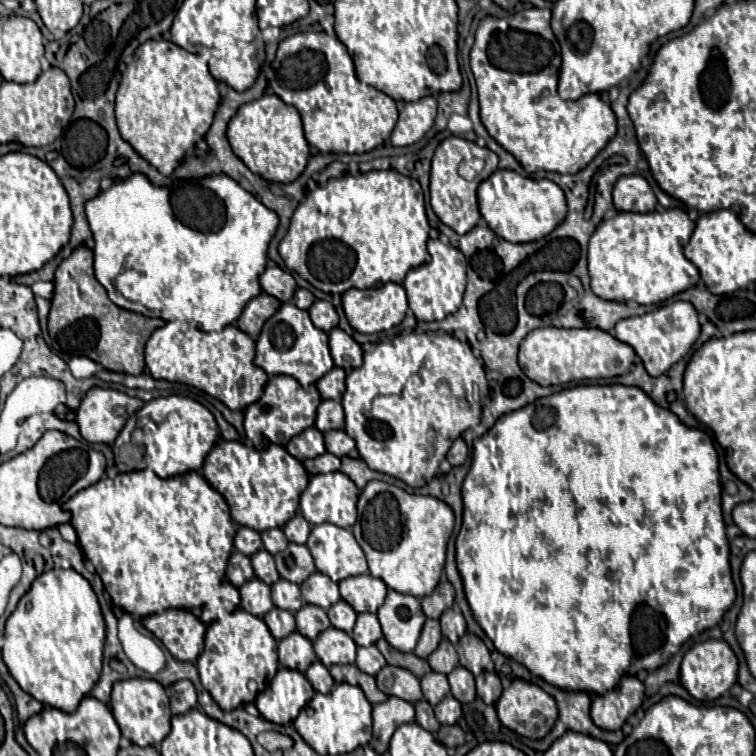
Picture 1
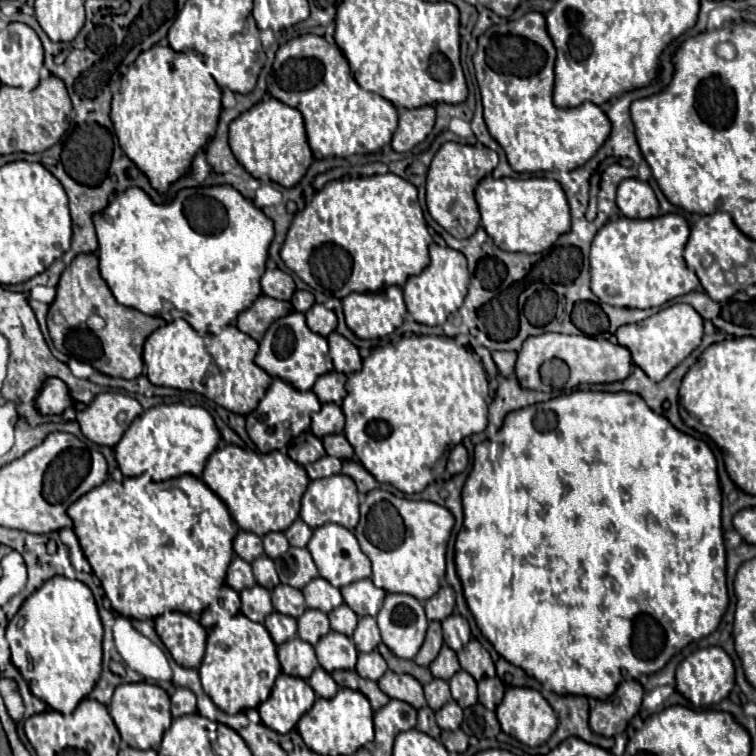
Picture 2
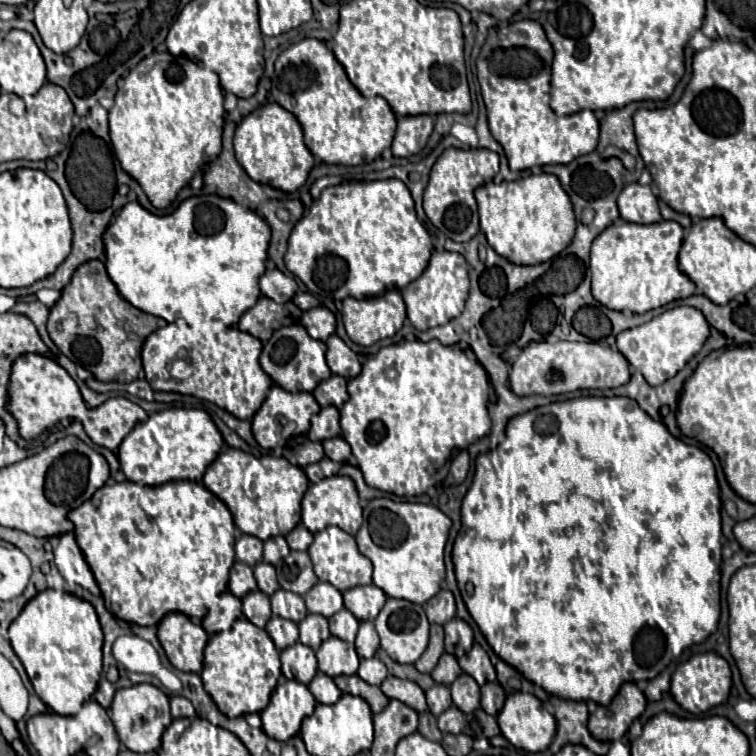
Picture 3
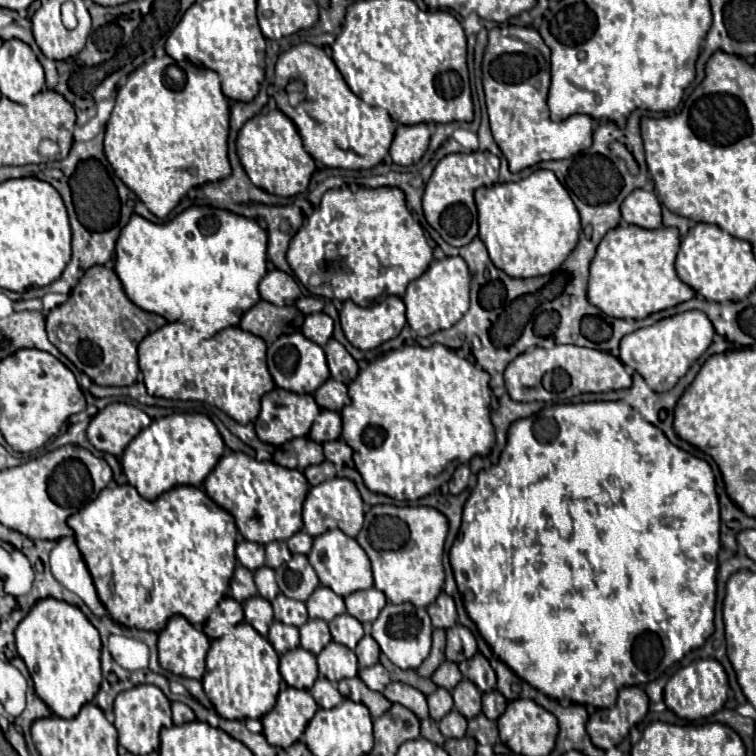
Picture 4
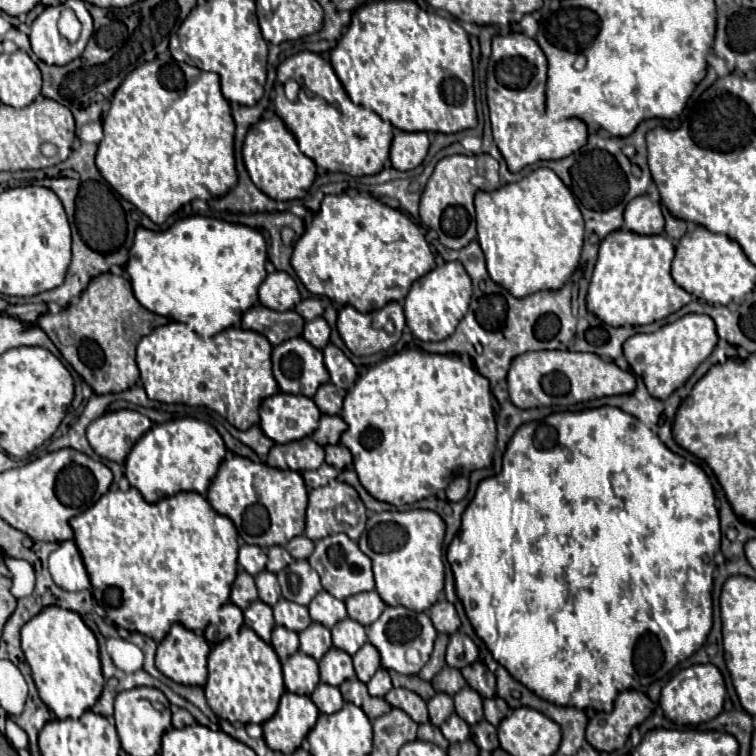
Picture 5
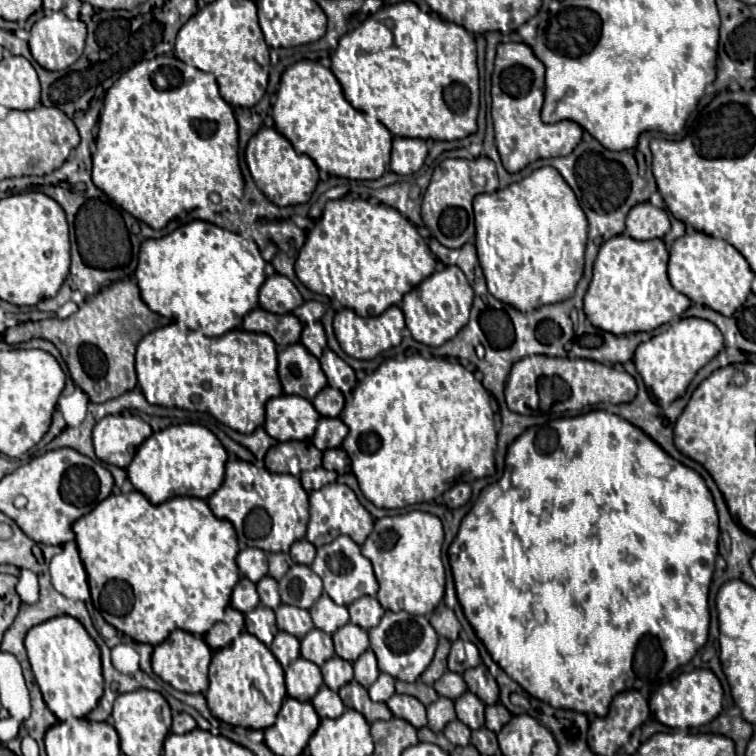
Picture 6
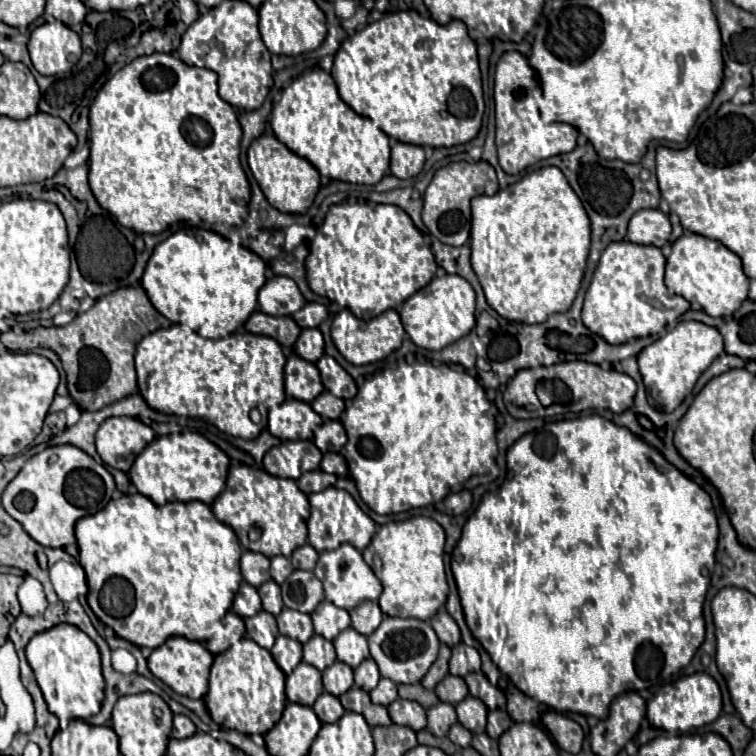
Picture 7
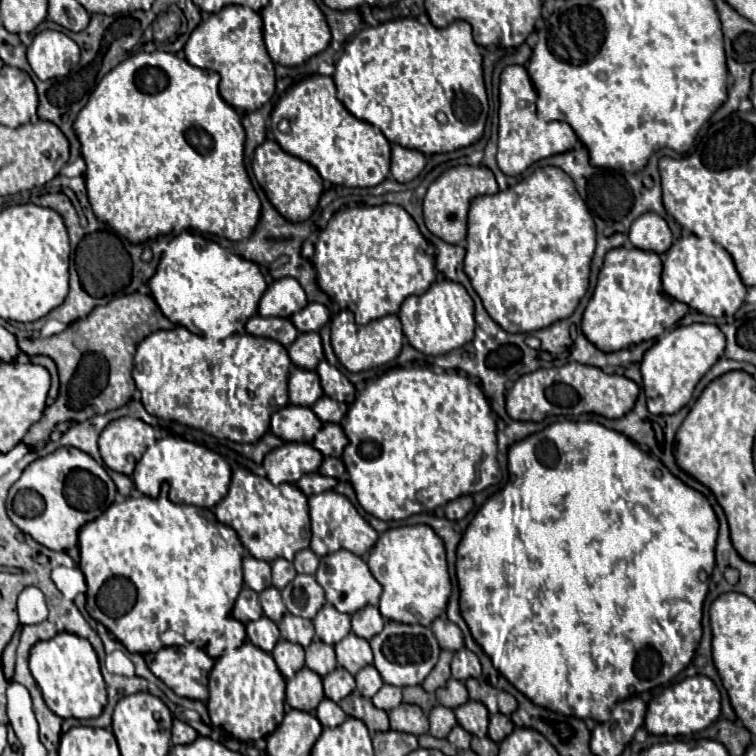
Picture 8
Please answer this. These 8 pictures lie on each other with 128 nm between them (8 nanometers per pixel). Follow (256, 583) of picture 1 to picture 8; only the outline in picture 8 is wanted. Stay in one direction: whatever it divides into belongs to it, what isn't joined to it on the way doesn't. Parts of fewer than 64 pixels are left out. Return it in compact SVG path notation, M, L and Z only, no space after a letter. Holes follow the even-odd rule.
M262 616L260 620L254 620L252 624L246 624L246 634L248 634L248 640L262 648L264 652L272 652L272 648L276 646L278 638L280 638L280 632L278 632L278 626L268 620L266 616Z

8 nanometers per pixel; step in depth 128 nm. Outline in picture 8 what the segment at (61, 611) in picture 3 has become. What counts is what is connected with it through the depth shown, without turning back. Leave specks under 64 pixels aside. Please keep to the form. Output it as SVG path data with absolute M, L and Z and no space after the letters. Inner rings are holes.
M60 632L50 640L36 642L30 650L30 672L44 694L44 702L60 718L96 718L106 706L106 684L100 662L86 638Z

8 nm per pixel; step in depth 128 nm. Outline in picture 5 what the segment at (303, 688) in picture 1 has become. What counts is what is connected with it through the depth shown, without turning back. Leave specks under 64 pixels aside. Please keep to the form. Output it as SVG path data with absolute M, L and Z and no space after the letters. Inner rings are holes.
M284 692L276 714L262 724L264 740L272 750L290 754L294 752L306 734L314 728L318 718L318 708L312 704L310 696L298 696Z

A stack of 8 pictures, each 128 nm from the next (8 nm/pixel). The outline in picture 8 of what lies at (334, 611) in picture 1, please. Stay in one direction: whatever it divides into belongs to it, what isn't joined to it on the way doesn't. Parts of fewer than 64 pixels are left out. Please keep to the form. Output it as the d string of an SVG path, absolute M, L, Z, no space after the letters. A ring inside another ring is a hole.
M350 632L346 638L342 638L334 648L336 648L338 664L344 666L352 674L362 670L366 664L372 664L372 650L370 650L368 642L360 636L356 636L354 632Z

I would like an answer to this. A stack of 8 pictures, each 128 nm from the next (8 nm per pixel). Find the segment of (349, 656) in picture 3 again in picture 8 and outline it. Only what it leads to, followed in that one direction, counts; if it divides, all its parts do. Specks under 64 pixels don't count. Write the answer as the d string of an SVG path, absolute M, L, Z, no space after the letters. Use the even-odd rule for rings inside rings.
M336 666L322 680L324 680L324 694L326 694L326 698L330 698L334 702L340 702L344 696L348 696L354 690L354 676L346 668L342 668L342 666Z

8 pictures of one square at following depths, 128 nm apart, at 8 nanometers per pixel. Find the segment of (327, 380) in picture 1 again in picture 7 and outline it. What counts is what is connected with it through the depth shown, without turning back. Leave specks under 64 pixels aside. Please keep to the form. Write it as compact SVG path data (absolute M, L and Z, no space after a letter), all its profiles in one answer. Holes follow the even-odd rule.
M322 392L322 394L312 402L312 408L314 408L322 418L338 420L340 414L344 412L344 400L340 400L338 396L332 396L330 392Z

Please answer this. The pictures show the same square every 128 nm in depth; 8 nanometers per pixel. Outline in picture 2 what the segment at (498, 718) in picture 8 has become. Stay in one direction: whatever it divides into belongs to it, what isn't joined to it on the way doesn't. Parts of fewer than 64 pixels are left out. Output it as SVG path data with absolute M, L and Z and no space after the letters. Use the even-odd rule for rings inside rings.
M484 678L477 683L478 700L488 708L494 710L504 696L504 684L500 678Z

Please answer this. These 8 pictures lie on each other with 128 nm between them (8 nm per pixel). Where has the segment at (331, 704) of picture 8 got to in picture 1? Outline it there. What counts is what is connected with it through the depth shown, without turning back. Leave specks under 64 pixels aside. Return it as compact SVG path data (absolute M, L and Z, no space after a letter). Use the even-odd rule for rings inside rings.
M316 660L316 662L312 662L312 664L308 666L306 676L308 676L308 682L312 684L312 688L314 688L316 692L322 692L322 694L330 692L330 690L334 688L334 684L336 684L336 682L332 680L328 668L324 668L324 664L320 664L320 660Z

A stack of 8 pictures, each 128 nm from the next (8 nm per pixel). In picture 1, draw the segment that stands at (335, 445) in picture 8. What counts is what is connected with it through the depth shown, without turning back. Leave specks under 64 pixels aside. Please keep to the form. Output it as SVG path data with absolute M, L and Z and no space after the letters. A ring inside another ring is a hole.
M322 400L318 406L318 416L314 424L320 432L334 428L344 428L344 408L338 400Z

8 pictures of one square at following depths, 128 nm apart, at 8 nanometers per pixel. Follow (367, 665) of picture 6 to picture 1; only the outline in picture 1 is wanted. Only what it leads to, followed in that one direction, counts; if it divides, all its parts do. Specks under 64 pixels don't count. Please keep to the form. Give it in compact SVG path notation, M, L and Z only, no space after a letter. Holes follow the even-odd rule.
M370 612L358 614L356 626L352 630L352 638L358 646L376 644L378 638L382 638L382 628L380 628L380 622L378 622L378 616L370 614Z

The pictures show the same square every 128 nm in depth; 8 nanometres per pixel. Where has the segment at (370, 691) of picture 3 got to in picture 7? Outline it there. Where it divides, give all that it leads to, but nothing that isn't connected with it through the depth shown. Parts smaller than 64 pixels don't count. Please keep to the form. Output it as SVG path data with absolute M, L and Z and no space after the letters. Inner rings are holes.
M362 692L362 716L366 718L366 722L370 722L370 726L390 726L392 720L388 716L388 710L384 706L372 704L370 696L366 692Z

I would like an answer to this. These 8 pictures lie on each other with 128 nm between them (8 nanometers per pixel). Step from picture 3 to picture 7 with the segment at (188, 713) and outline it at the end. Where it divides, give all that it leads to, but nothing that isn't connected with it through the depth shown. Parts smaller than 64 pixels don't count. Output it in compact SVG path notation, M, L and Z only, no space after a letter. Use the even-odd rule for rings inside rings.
M176 714L174 716L174 728L172 728L172 736L174 738L188 738L194 732L196 732L196 726L188 716L184 716L184 714Z

